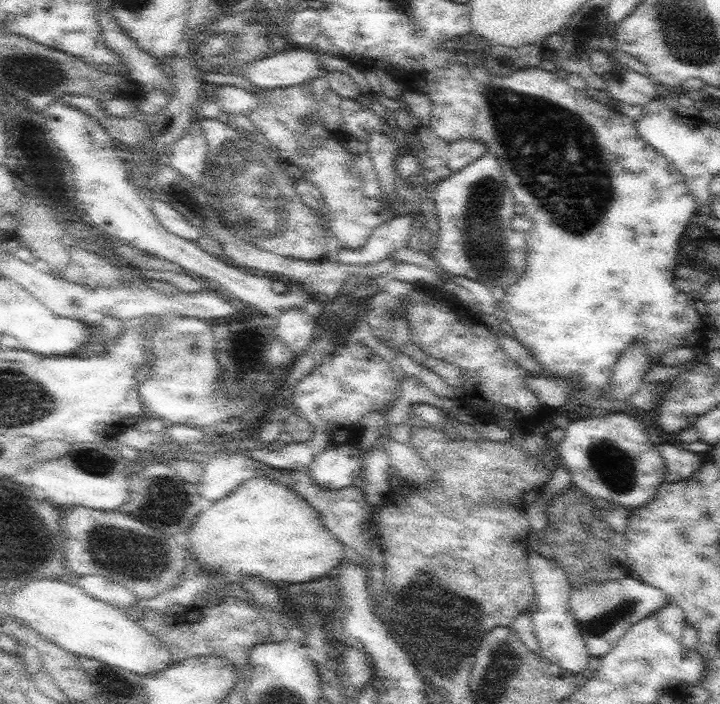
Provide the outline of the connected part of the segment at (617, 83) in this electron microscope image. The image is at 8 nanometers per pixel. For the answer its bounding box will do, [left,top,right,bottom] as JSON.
[602,60,659,106]

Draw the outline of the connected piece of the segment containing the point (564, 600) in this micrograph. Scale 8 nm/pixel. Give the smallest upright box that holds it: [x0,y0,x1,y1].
[531,554,590,677]

